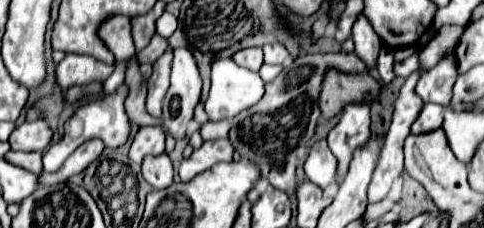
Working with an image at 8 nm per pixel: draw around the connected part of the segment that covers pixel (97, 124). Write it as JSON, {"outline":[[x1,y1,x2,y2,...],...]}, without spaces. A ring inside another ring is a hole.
{"outline":[[123,84,117,92,113,92,109,96,103,96,97,102,79,106,77,112,67,120,67,124,65,124,65,136,61,138,61,142,53,144,47,150,47,154,43,154,43,170,45,172,57,172,63,166,65,160,67,160,67,156,77,146,81,146,85,140,91,140,91,138,101,138,105,142,105,146,111,146,111,148,121,146,127,140,127,136,129,136,129,118,125,114,125,106,123,106,125,96,127,96,127,86]]}

